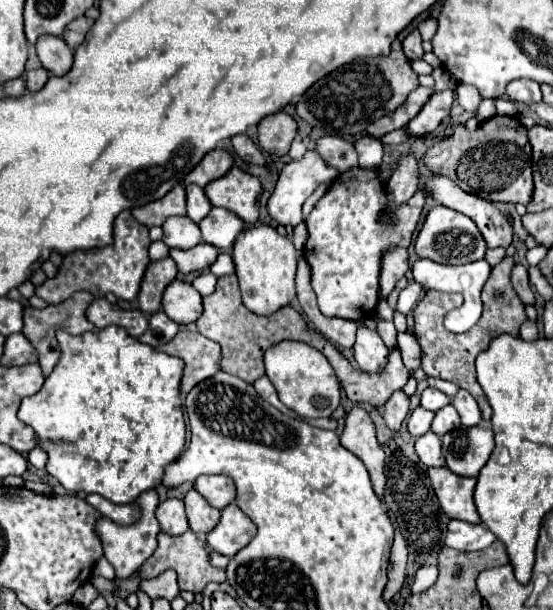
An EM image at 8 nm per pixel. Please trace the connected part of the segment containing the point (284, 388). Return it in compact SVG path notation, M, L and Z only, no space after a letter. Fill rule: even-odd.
M282 341L274 345L274 349L266 351L264 357L266 363L266 375L270 377L272 385L276 388L280 401L296 411L304 419L316 419L316 417L330 417L334 409L340 403L340 385L338 377L328 363L328 359L310 345L298 343L298 341Z

